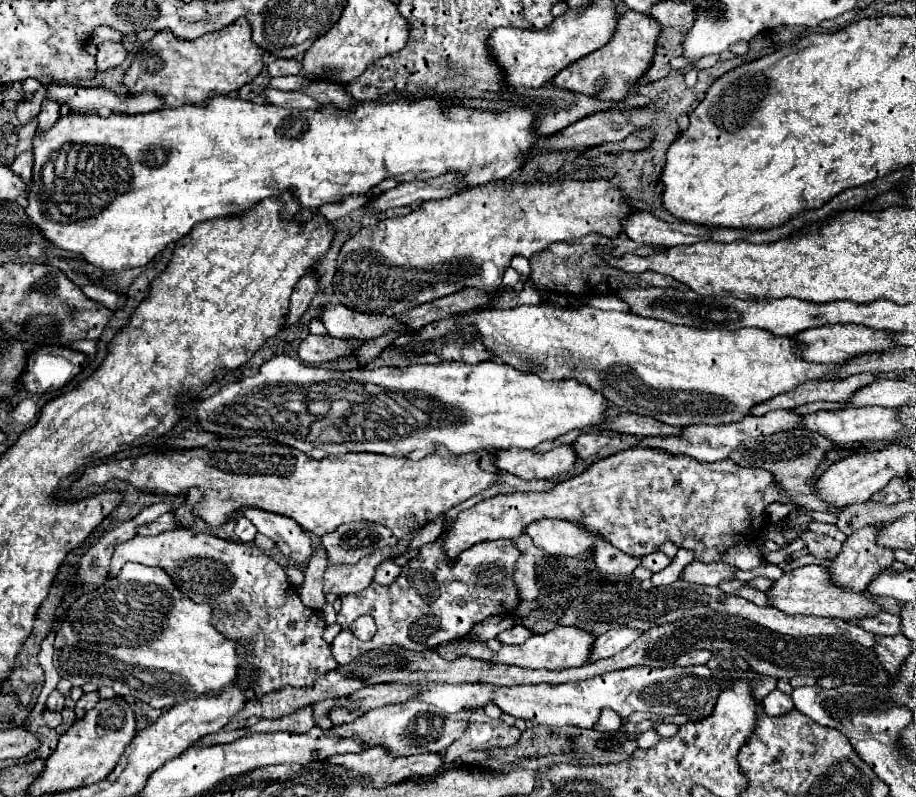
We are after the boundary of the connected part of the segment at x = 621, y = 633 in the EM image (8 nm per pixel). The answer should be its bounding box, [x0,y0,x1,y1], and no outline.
[590,626,642,662]

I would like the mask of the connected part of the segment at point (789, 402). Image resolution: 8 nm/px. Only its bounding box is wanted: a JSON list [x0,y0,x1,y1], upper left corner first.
[752,372,878,414]

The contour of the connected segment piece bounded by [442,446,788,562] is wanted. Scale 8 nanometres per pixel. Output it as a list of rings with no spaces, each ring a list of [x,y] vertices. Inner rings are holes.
[[[636,446],[594,462],[586,472],[562,480],[546,492],[516,492],[482,500],[468,510],[462,510],[446,528],[442,538],[446,554],[456,558],[472,544],[498,538],[518,538],[524,534],[526,526],[536,520],[562,518],[600,532],[612,546],[634,558],[644,558],[652,552],[658,552],[662,544],[672,542],[676,548],[690,550],[698,562],[718,562],[728,548],[736,544],[752,544],[760,538],[760,532],[766,524],[766,508],[772,502],[788,504],[788,492],[784,492],[784,488],[780,488],[774,482],[774,476],[764,468],[738,466],[730,458],[718,462],[698,462],[690,460],[690,456],[676,456],[668,454],[666,450]]]

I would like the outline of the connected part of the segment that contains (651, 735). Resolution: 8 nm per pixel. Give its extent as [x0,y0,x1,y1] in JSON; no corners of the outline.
[637,728,659,749]

